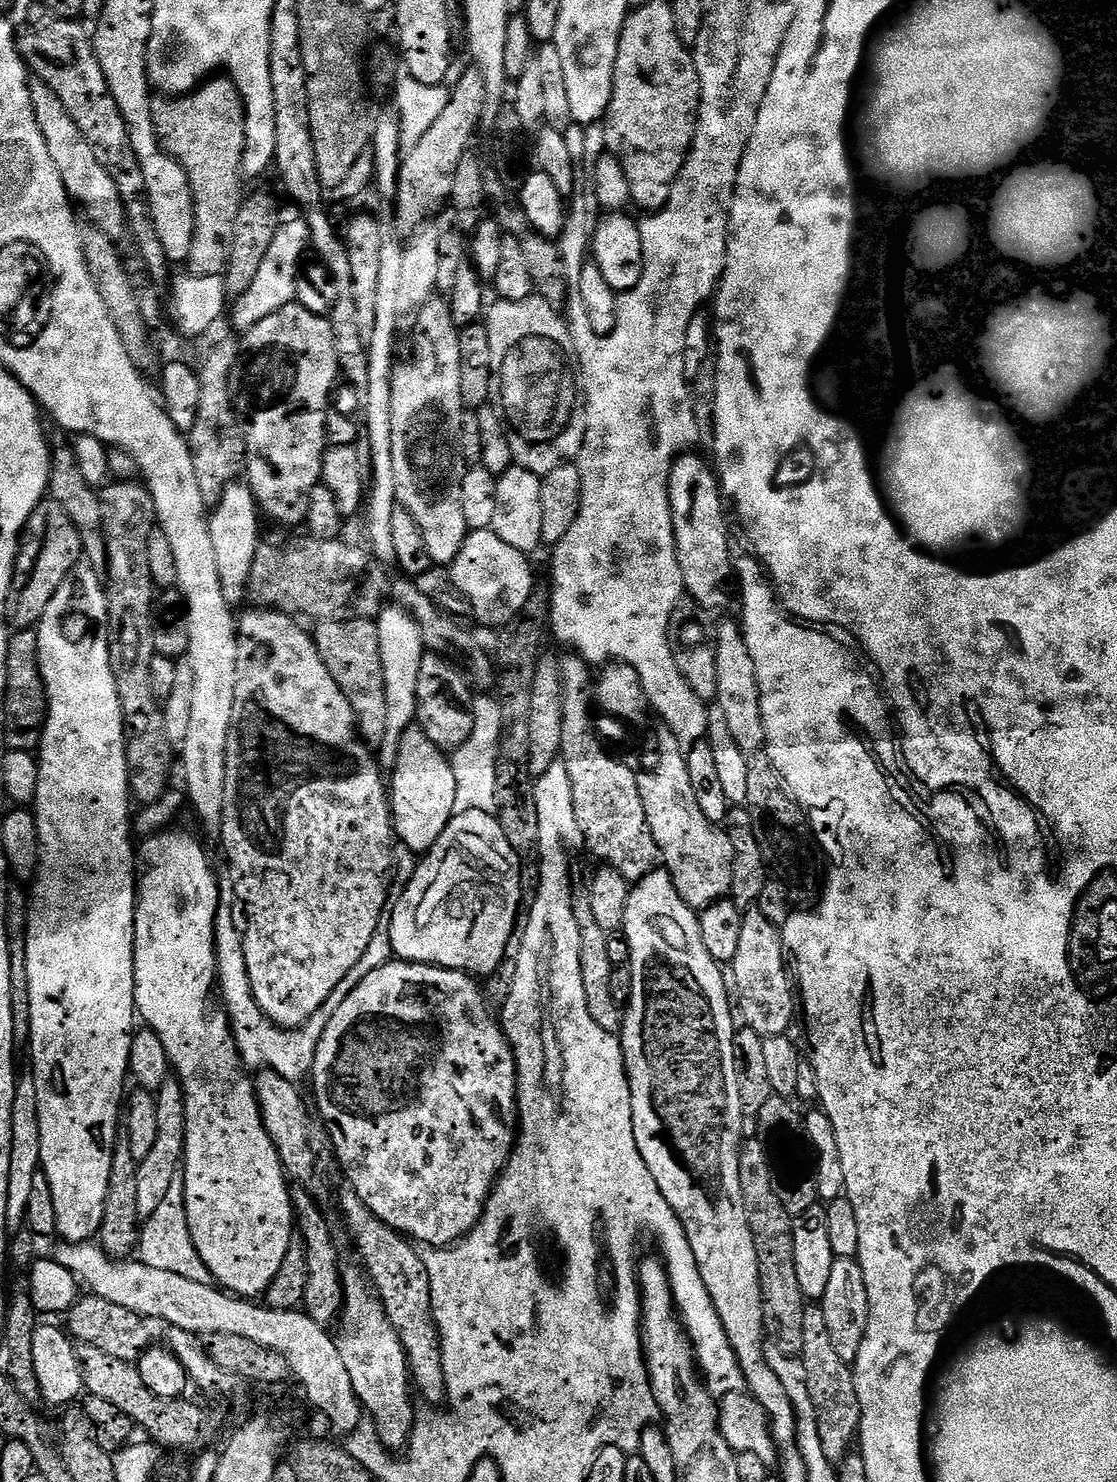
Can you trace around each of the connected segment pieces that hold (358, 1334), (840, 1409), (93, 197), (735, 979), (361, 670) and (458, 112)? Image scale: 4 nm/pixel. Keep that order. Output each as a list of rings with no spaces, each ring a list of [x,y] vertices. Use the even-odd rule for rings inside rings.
[[[357,1266],[357,1268],[348,1268],[345,1267],[342,1272],[343,1277],[343,1286],[344,1286],[344,1306],[343,1311],[338,1317],[338,1327],[340,1326],[340,1333],[337,1331],[335,1333],[334,1339],[336,1345],[338,1346],[338,1354],[342,1354],[342,1362],[346,1365],[346,1370],[350,1370],[350,1378],[354,1390],[356,1391],[356,1397],[360,1401],[363,1411],[368,1412],[372,1415],[372,1420],[376,1423],[376,1432],[375,1435],[379,1438],[380,1442],[384,1445],[385,1448],[389,1450],[404,1450],[407,1449],[409,1439],[412,1435],[412,1422],[414,1419],[414,1407],[412,1408],[412,1396],[408,1393],[408,1384],[410,1388],[410,1369],[408,1367],[408,1355],[404,1353],[404,1347],[400,1341],[400,1333],[395,1326],[392,1325],[392,1320],[388,1316],[388,1312],[384,1308],[383,1301],[380,1300],[379,1293],[376,1292],[376,1289],[371,1280],[368,1279],[368,1273],[363,1267]]]
[[[808,1306],[802,1318],[802,1350],[799,1359],[804,1361],[808,1371],[810,1398],[818,1418],[818,1430],[822,1438],[824,1455],[829,1461],[843,1461],[853,1451],[860,1434],[860,1403],[856,1393],[856,1377],[853,1369],[838,1354],[830,1338],[830,1326],[826,1326],[823,1307]]]
[[[37,79],[31,81],[31,86],[36,121],[46,138],[50,158],[54,158],[54,166],[58,166],[58,174],[69,197],[88,211],[89,218],[96,223],[93,224],[95,231],[106,234],[111,240],[123,241],[123,236],[127,237],[130,232],[128,215],[118,194],[118,186],[104,166],[101,153],[92,147],[92,143],[85,138],[82,130],[78,130],[74,118],[66,114],[66,106],[62,106],[62,98],[58,98],[58,94],[54,94],[50,86]]]
[[[759,910],[744,912],[738,954],[734,954],[730,962],[730,984],[734,989],[734,1000],[738,1005],[739,1015],[740,1012],[744,1015],[745,1022],[752,1027],[749,1029],[755,1035],[767,1038],[782,1036],[789,1031],[796,1006],[798,1010],[798,1000],[794,995],[794,980],[790,975],[789,961],[786,959],[784,938],[781,929],[770,923],[767,916]]]
[[[333,618],[315,625],[316,649],[334,682],[346,694],[356,715],[358,731],[369,748],[379,749],[386,738],[386,682],[382,674],[382,650],[378,630],[368,618]]]
[[[469,66],[456,86],[453,85],[446,109],[444,109],[440,117],[437,118],[432,127],[422,137],[418,146],[401,159],[394,203],[396,203],[396,218],[400,225],[408,228],[407,230],[417,230],[427,223],[431,217],[429,215],[436,213],[444,204],[447,205],[447,202],[451,199],[456,171],[462,161],[463,154],[469,151],[471,147],[470,142],[486,108],[486,102],[489,103],[489,100],[490,97],[486,90],[484,73],[475,66]]]

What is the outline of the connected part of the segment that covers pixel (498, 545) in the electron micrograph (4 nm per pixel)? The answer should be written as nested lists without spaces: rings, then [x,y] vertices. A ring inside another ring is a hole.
[[[472,530],[464,540],[458,558],[450,565],[456,588],[472,603],[476,616],[484,624],[511,625],[523,613],[534,591],[529,557],[514,550],[491,530]]]

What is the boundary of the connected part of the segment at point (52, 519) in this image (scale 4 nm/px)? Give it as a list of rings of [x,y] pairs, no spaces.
[[[59,506],[53,507],[53,512],[45,514],[44,524],[44,541],[41,542],[40,549],[37,552],[25,551],[18,560],[19,567],[25,568],[28,573],[25,574],[24,580],[15,581],[15,590],[8,595],[8,622],[16,630],[32,630],[39,625],[50,598],[54,598],[58,586],[62,586],[64,579],[82,560],[78,530],[72,519]]]

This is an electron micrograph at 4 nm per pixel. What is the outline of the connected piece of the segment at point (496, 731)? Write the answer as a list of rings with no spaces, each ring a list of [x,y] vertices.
[[[495,699],[493,701],[486,700],[482,703],[479,701],[475,705],[475,710],[474,732],[450,756],[455,781],[458,782],[458,790],[455,792],[456,815],[476,809],[493,814],[499,811],[496,770],[499,738],[503,728],[500,705]]]

